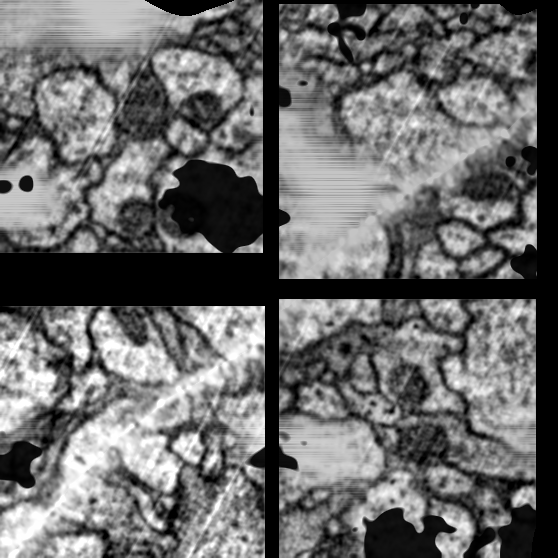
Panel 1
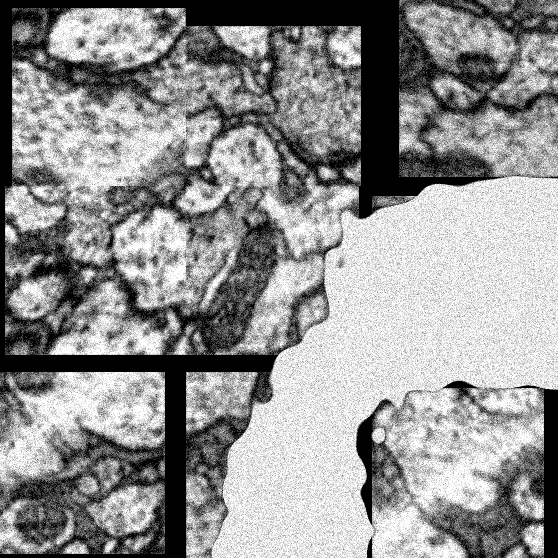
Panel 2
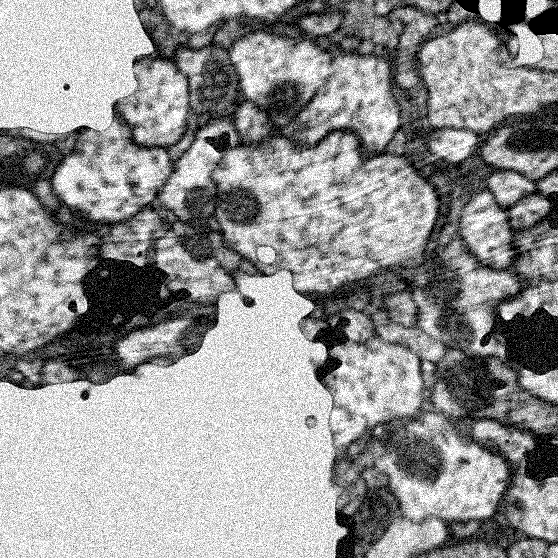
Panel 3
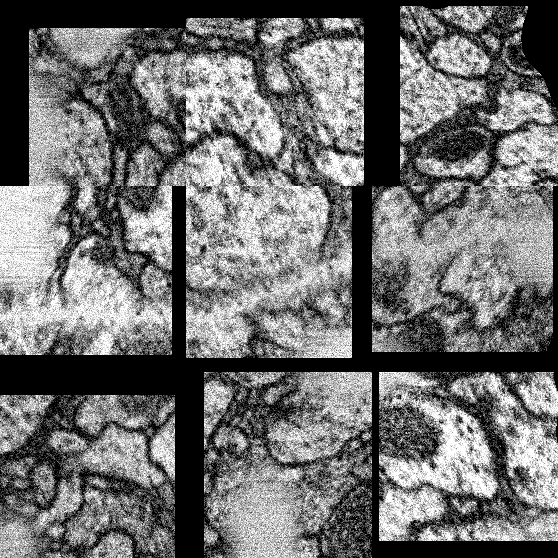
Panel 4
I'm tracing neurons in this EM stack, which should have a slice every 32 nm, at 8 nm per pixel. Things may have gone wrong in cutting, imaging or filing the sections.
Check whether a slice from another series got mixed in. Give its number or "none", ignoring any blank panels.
none

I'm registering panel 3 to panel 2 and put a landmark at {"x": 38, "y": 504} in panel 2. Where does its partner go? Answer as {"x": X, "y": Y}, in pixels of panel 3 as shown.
{"x": 205, "y": 323}

